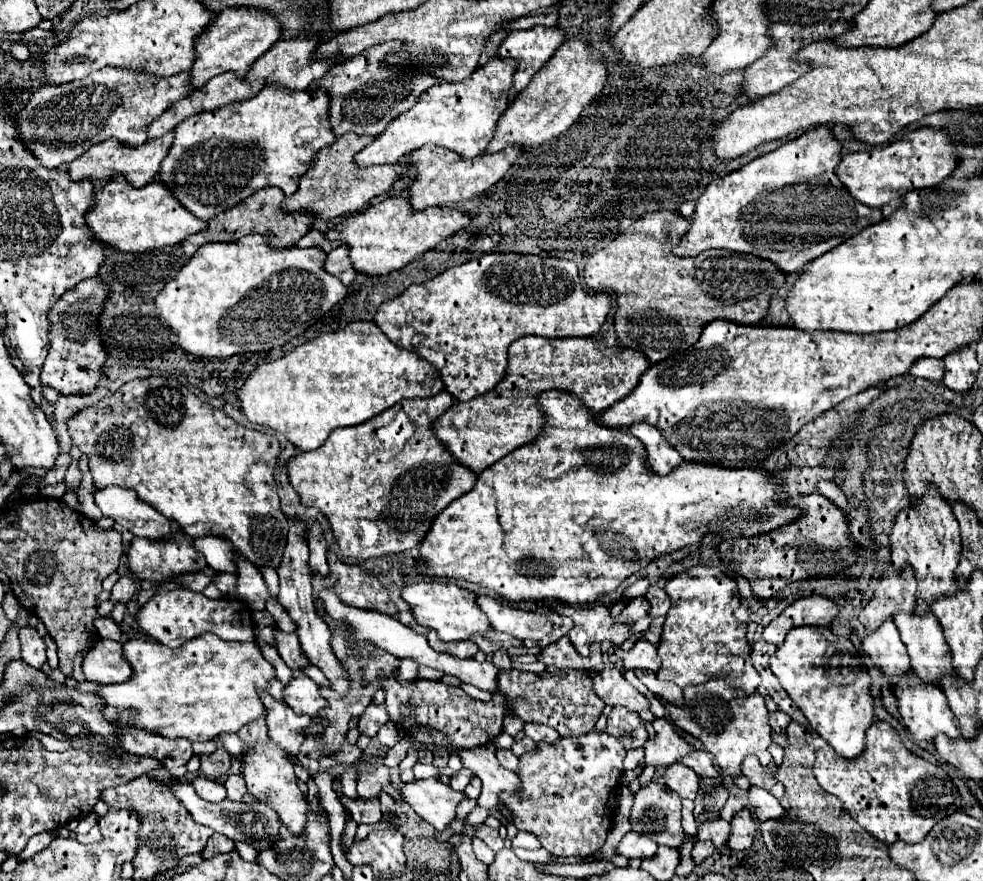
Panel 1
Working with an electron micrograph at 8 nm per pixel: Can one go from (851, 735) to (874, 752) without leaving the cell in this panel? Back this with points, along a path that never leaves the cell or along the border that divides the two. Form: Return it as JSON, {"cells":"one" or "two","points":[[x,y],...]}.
{"cells":"two","points":[[828,744],[832,746],[838,756],[855,758],[864,751],[866,730],[873,723]]}

